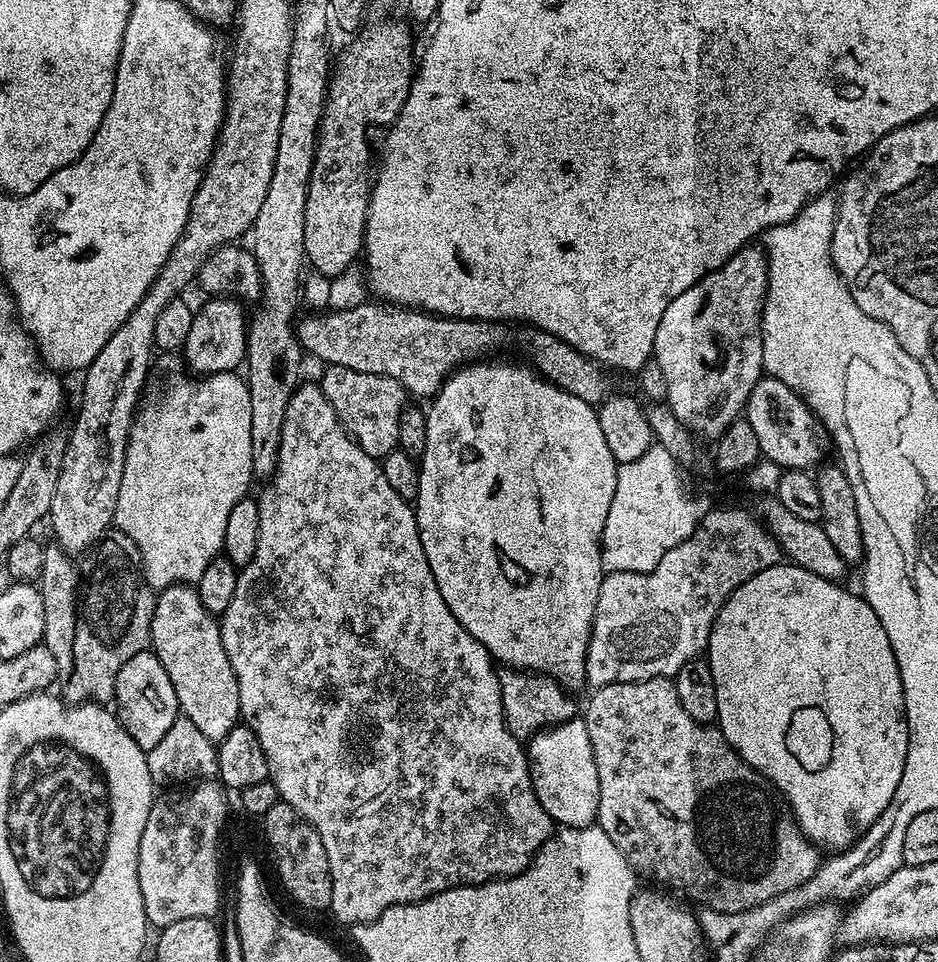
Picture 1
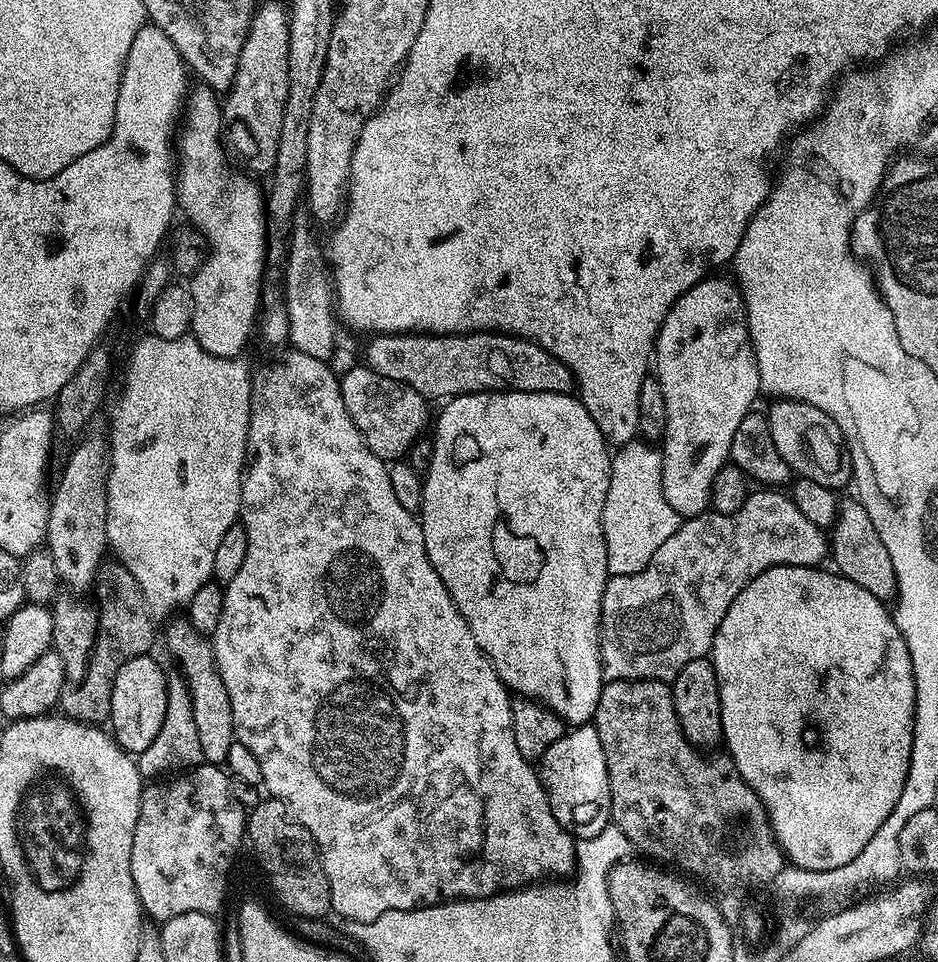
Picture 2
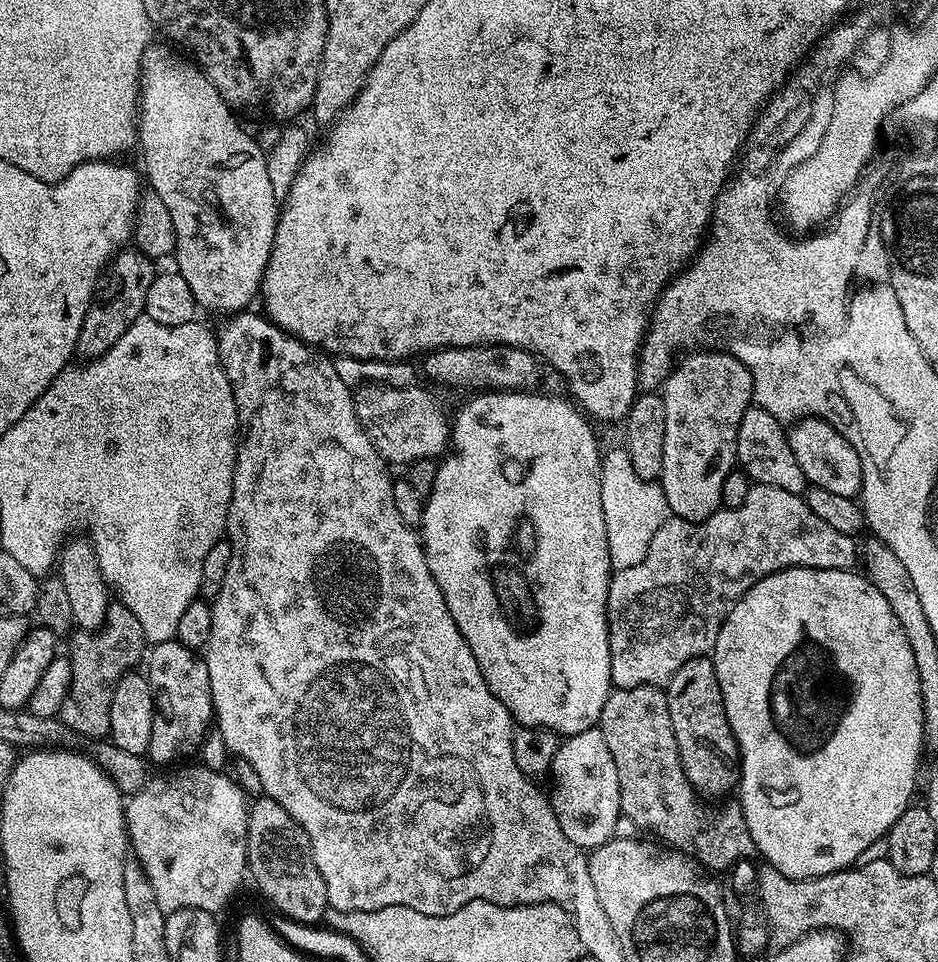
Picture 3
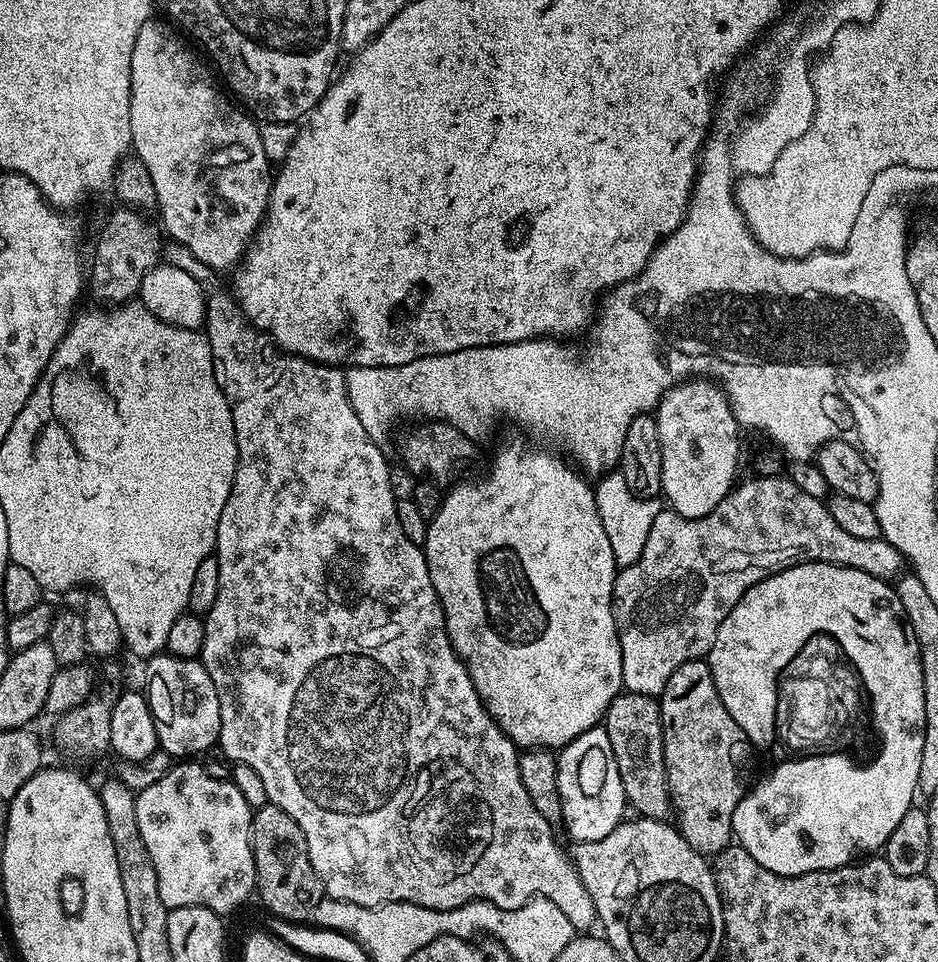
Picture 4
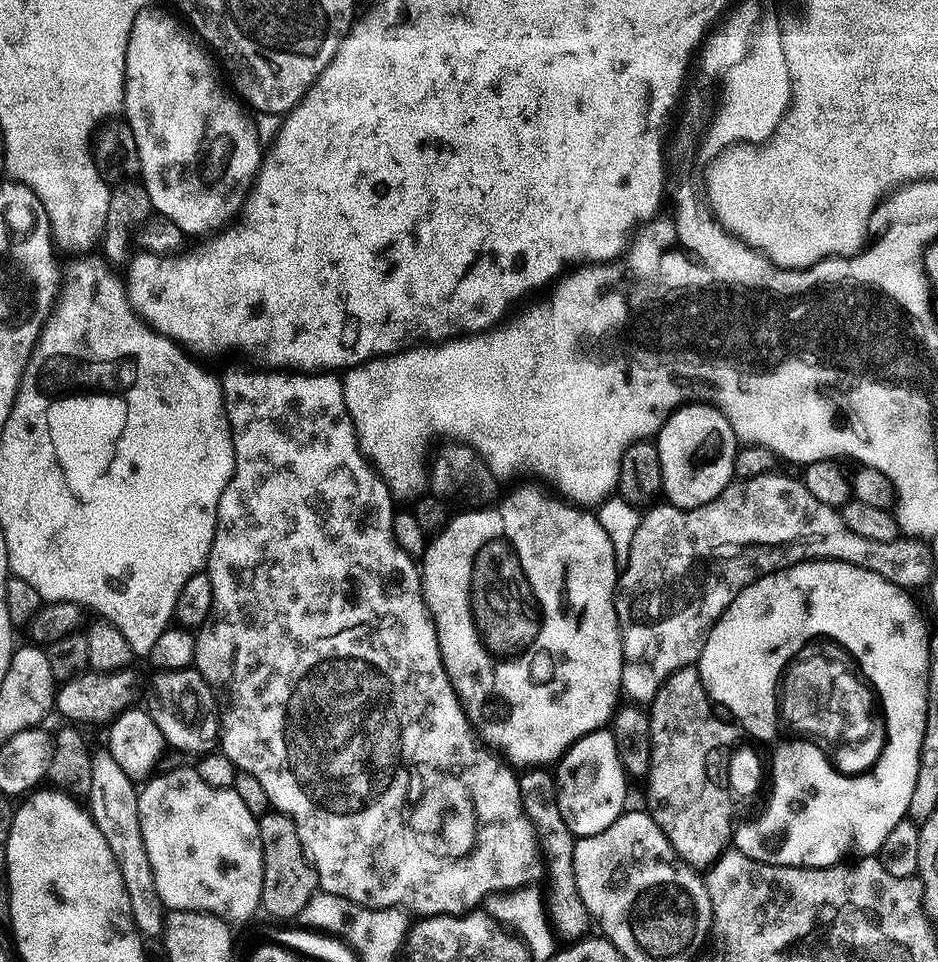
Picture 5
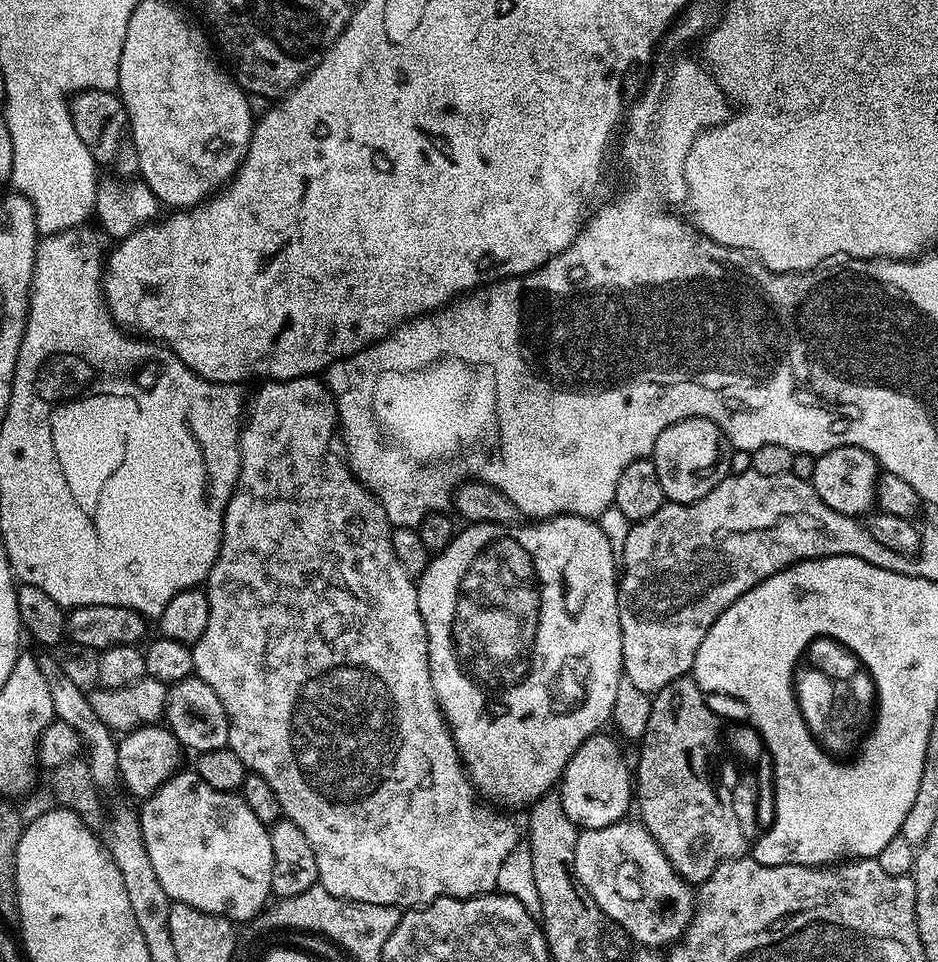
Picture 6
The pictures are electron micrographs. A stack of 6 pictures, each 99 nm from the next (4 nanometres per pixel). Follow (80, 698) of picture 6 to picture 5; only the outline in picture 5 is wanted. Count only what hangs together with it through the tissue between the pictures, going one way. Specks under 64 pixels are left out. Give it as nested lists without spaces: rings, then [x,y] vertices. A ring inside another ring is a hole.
[[[107,750],[93,751],[86,807],[98,830],[102,830],[102,838],[106,838],[106,843],[110,845],[114,862],[118,862],[136,927],[144,934],[159,933],[164,927],[166,909],[160,901],[158,886],[154,886],[154,870],[150,866],[150,854],[146,854],[146,842],[142,842],[142,822],[138,822],[139,797],[137,781],[130,779],[122,771],[122,766],[114,762],[111,753]]]

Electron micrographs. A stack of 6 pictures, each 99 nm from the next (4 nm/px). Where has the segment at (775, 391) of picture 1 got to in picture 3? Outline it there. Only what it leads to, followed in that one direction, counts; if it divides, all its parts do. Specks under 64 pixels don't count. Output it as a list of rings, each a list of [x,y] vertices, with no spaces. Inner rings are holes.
[[[805,416],[797,419],[787,429],[787,434],[790,450],[798,466],[802,466],[802,474],[806,474],[811,487],[853,498],[861,495],[864,487],[864,462],[860,458],[860,451],[834,425],[827,420],[819,420],[817,416]]]

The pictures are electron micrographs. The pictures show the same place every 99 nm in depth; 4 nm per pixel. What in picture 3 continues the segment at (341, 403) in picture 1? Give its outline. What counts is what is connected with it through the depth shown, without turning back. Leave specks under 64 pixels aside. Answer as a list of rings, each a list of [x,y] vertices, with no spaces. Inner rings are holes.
[[[364,382],[355,389],[356,413],[360,424],[389,465],[407,466],[416,460],[436,460],[449,451],[452,439],[450,416],[424,388],[391,387],[385,383]]]

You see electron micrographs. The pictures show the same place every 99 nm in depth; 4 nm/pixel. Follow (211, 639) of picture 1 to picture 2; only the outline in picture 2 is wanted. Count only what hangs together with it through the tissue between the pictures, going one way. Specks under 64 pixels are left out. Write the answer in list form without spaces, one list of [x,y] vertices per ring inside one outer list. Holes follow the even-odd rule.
[[[172,618],[167,621],[164,644],[170,655],[176,659],[179,675],[188,683],[190,698],[194,706],[194,727],[198,729],[198,743],[202,745],[204,760],[217,766],[224,764],[230,746],[236,743],[234,714],[230,710],[230,694],[222,686],[222,678],[216,669],[216,659],[212,653],[209,637],[204,636],[186,618]]]

